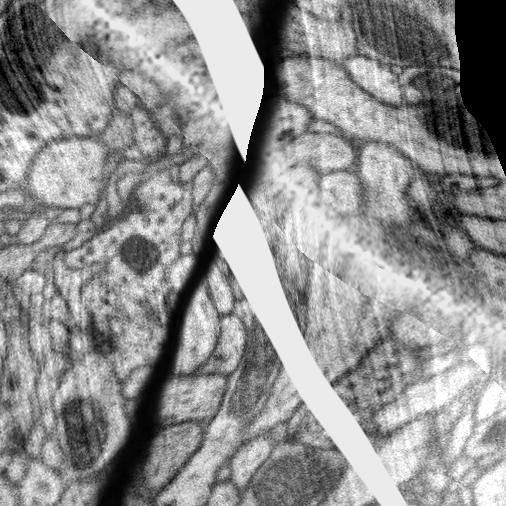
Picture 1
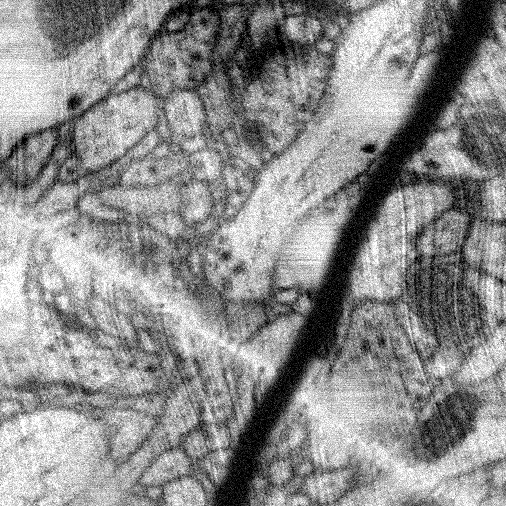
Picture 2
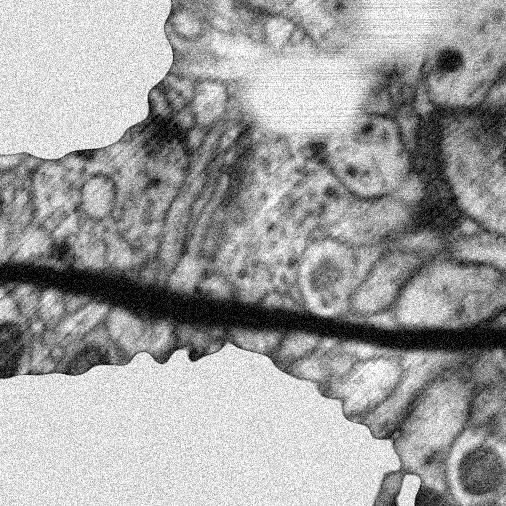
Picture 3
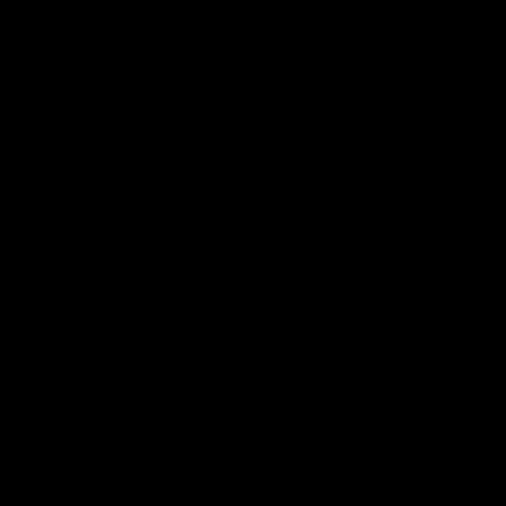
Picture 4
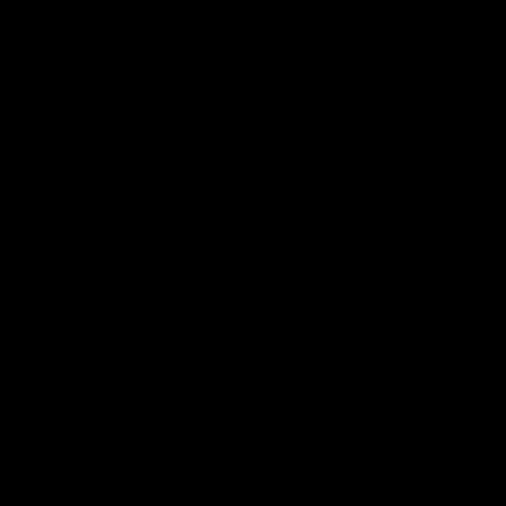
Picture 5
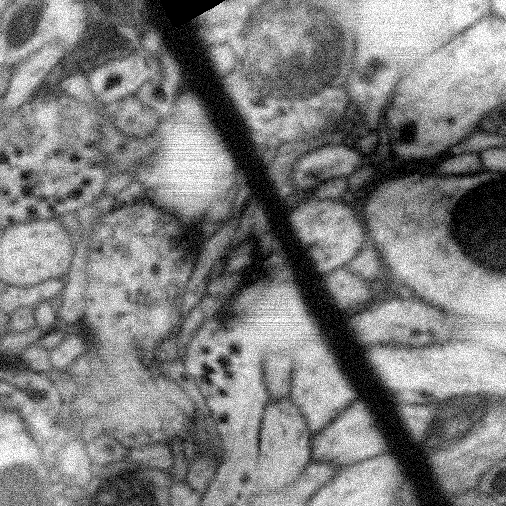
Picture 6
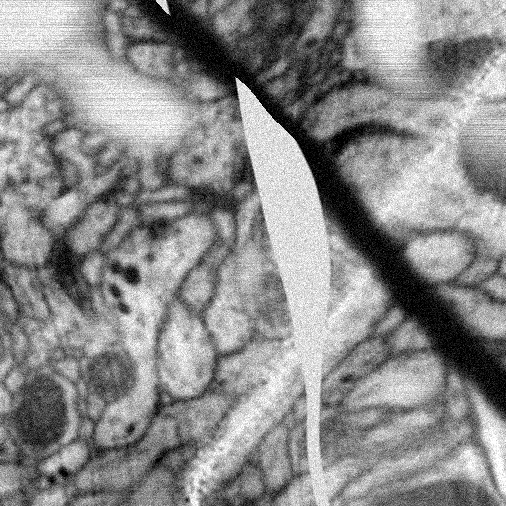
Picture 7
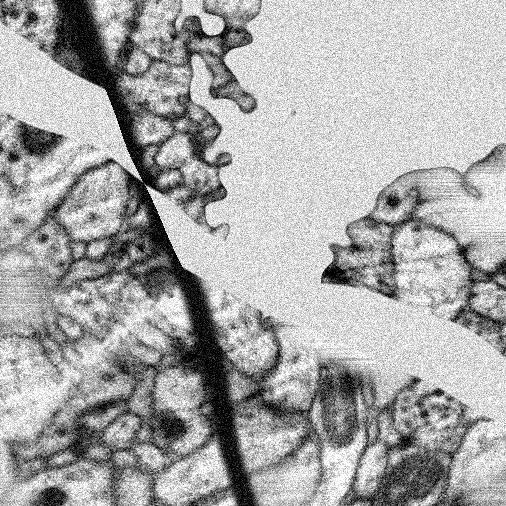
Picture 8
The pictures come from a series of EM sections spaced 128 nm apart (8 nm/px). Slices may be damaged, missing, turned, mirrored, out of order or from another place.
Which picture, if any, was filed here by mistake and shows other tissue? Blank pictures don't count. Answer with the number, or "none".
none

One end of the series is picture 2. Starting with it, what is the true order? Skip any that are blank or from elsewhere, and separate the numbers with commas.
2, 8, 1, 7, 6, 3

